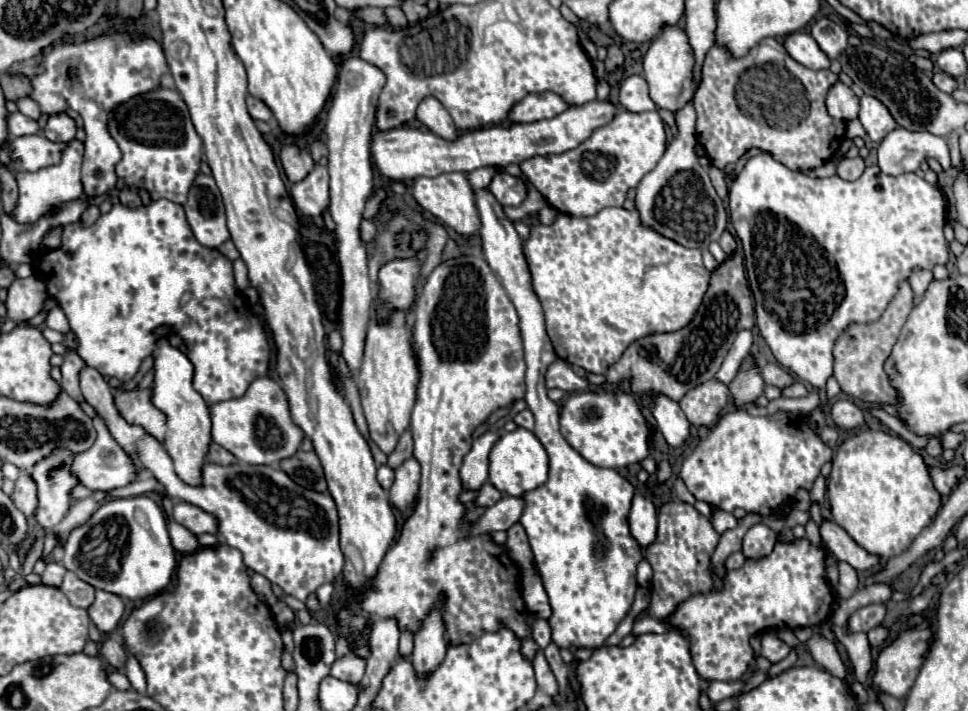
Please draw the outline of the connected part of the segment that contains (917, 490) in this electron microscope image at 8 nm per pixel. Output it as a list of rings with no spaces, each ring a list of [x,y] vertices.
[[[873,429],[859,431],[839,445],[833,457],[831,477],[827,481],[827,499],[833,521],[843,527],[863,549],[877,553],[883,557],[883,561],[903,553],[903,549],[907,549],[907,545],[921,533],[921,529],[931,523],[941,507],[941,495],[935,491],[929,467],[923,457],[901,437]]]

